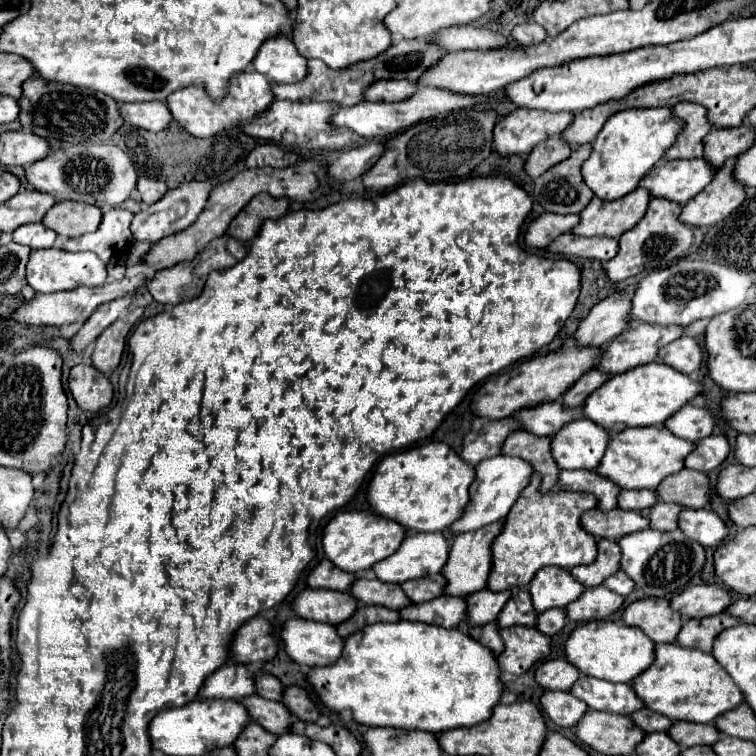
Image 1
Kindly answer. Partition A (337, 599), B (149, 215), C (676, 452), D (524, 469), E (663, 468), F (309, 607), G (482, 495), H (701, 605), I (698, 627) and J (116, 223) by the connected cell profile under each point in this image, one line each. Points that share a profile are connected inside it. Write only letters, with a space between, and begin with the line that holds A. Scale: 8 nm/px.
A F
B
C E
D G
H
I
J

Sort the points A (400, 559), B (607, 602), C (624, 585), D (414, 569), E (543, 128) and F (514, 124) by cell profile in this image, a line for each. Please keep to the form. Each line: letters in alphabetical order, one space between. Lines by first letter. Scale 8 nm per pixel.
A D
B
C
E F

